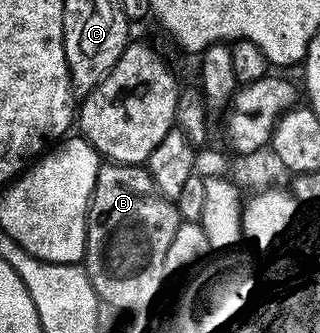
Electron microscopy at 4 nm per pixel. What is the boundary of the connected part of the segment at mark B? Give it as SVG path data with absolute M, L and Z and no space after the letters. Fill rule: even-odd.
M105 164L100 167L98 178L95 180L94 190L91 194L91 204L87 208L86 224L86 250L84 252L83 269L87 277L91 280L91 285L96 294L99 295L100 301L111 308L116 308L119 312L135 312L131 314L143 314L148 311L147 308L159 296L159 291L163 288L163 280L168 279L165 270L165 254L169 251L169 246L173 243L173 234L177 234L177 226L181 223L179 212L172 201L165 200L159 193L156 193L151 176L147 170L140 165L122 165L122 164Z

